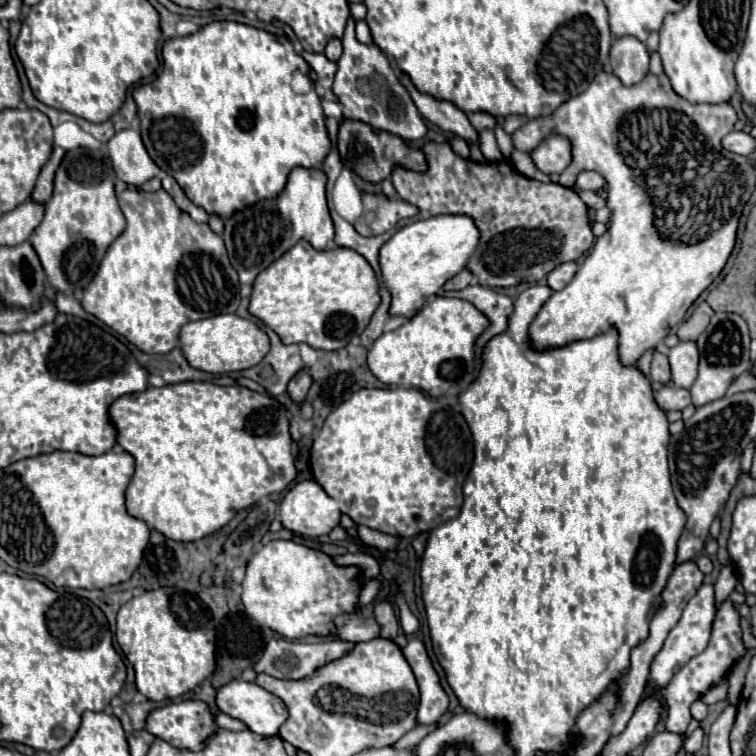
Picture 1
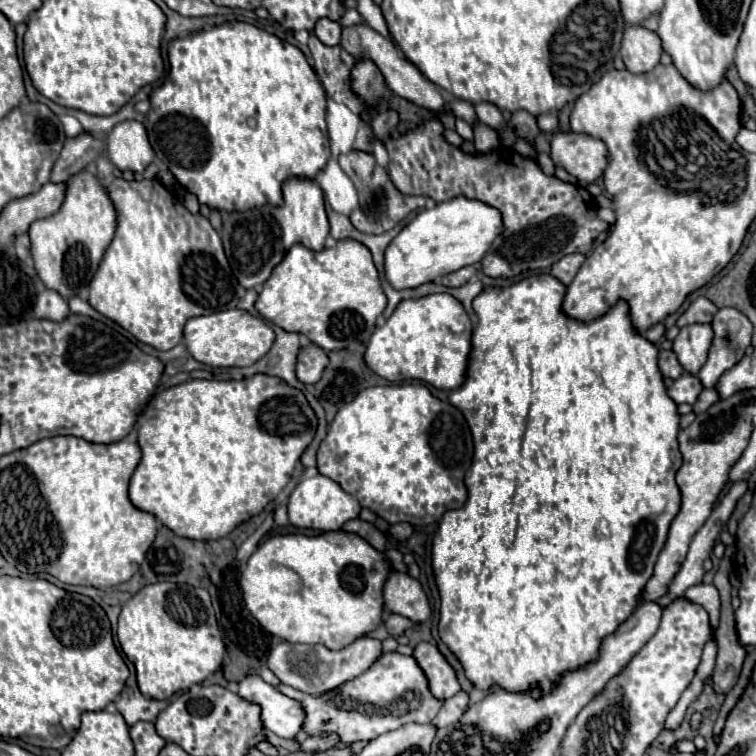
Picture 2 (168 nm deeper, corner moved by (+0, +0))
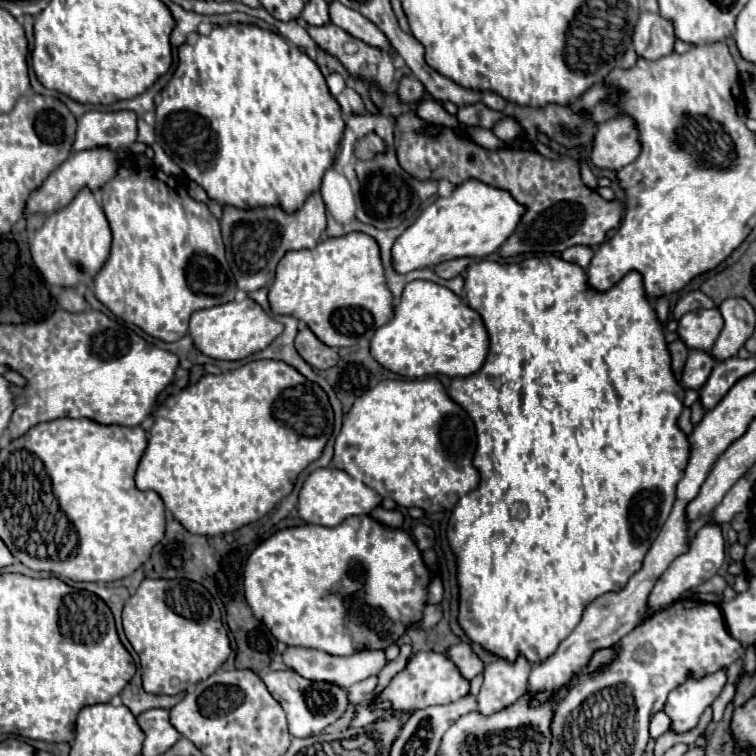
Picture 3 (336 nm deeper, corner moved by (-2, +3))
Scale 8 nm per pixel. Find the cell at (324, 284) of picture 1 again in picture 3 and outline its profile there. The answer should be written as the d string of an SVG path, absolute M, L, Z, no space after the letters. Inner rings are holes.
M348 233L342 237L332 237L318 243L314 249L290 251L282 257L276 267L276 277L268 293L270 309L278 315L292 315L306 321L306 325L316 333L316 337L330 347L352 347L362 337L372 339L374 331L390 321L394 315L392 293L386 285L384 267L380 259L378 243L366 233Z

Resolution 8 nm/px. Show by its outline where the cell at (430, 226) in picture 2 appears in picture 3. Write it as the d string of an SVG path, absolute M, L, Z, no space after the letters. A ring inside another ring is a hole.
M478 179L464 181L450 197L438 197L420 217L396 239L392 257L398 273L438 265L454 257L486 257L514 233L526 207L514 201L510 191L486 185Z

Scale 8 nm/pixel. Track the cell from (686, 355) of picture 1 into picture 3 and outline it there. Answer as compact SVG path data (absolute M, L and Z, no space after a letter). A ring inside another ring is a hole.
M696 309L678 321L678 335L690 349L710 351L722 331L720 309Z

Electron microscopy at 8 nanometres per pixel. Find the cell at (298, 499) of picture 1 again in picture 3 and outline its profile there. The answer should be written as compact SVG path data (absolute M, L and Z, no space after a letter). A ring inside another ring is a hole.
M322 467L310 473L308 479L304 481L298 497L298 513L306 523L334 527L334 525L340 525L346 517L368 515L374 507L380 505L380 501L382 497L378 497L378 493L374 493L362 481L352 479L346 471L334 469L334 467Z

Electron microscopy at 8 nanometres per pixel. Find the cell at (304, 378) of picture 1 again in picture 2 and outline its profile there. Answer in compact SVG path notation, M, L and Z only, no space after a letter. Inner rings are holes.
M310 344L308 348L300 350L300 354L298 354L296 376L302 384L316 384L322 376L322 370L326 368L326 364L328 364L326 352L320 346Z

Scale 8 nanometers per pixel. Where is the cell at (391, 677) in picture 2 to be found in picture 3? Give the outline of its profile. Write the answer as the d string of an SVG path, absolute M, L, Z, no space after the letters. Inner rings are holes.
M416 653L408 665L390 681L390 685L382 691L380 699L390 699L396 711L410 711L410 709L426 709L430 705L444 705L458 701L460 697L468 695L470 681L466 681L454 661L446 657L446 653Z

